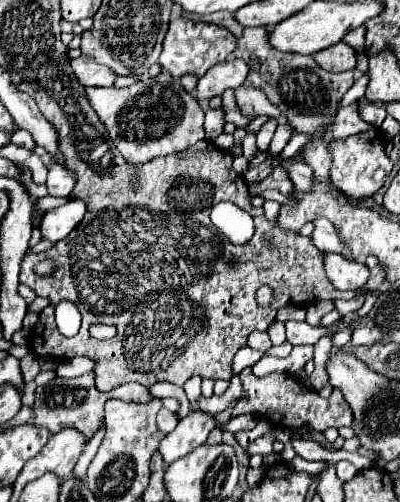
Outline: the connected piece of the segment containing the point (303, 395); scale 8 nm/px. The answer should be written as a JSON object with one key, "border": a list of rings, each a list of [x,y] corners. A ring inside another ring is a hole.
{"border":[[[245,368],[241,372],[241,382],[243,388],[247,392],[247,400],[245,402],[237,402],[231,410],[231,418],[241,416],[241,414],[255,414],[259,418],[267,416],[269,422],[273,422],[275,426],[283,426],[283,428],[301,428],[301,426],[309,426],[317,432],[325,432],[327,428],[341,428],[341,426],[351,426],[353,424],[353,414],[351,408],[347,406],[343,394],[333,388],[329,398],[321,398],[315,390],[311,390],[303,380],[299,380],[293,374],[279,374],[273,372],[265,378],[257,378],[253,376],[251,368]]]}

